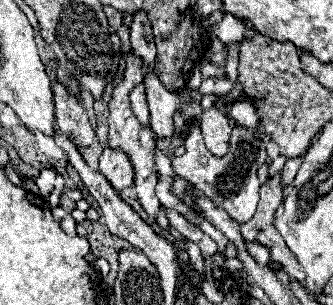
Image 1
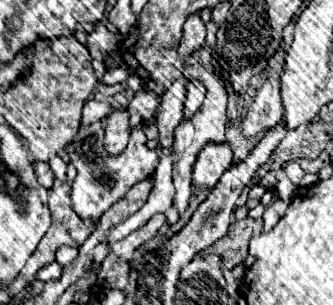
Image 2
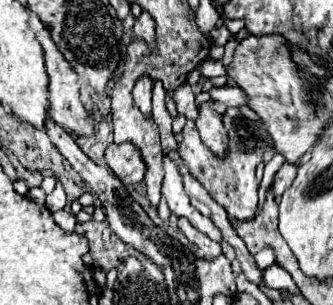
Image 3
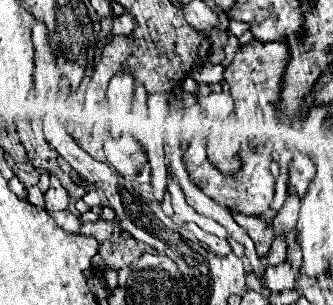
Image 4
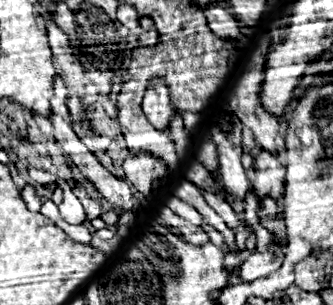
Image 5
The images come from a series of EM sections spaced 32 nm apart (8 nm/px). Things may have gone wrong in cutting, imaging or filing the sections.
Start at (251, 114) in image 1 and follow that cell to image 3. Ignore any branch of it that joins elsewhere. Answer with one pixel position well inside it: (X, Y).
(231, 96)

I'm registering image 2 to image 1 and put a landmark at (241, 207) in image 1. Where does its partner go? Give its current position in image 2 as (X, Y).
(91, 204)

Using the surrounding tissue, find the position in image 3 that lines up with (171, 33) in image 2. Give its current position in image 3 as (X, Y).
(166, 32)

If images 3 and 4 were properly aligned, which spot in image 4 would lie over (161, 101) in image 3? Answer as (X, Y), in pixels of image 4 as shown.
(144, 105)

